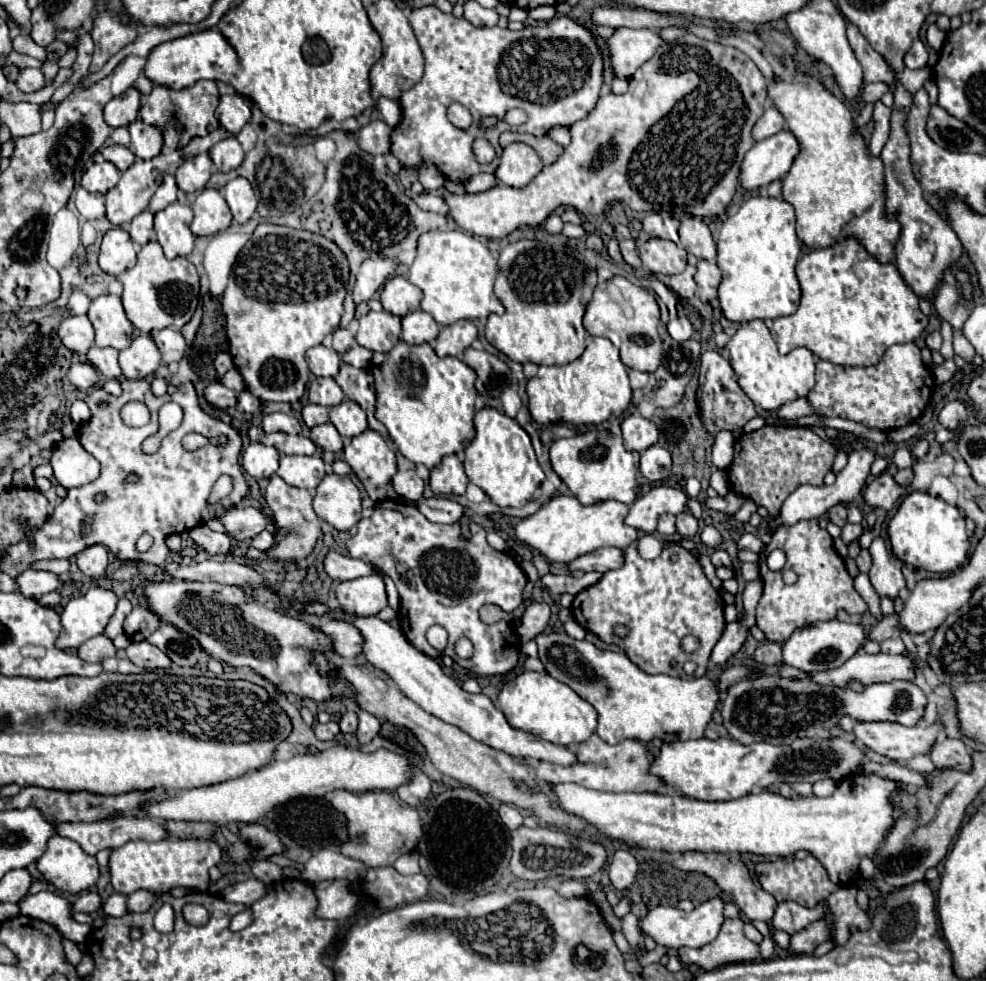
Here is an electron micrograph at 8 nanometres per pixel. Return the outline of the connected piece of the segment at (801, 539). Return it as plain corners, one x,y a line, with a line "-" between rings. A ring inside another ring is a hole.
818,519
798,521
796,525
780,525
774,531
772,541
760,553
758,565
764,593
756,607
756,625
768,641
784,643
792,635
792,631
800,627
836,619
836,613
840,609
848,615
862,615
868,609
864,599
856,593
852,577
846,571
844,559
834,549
830,533
818,525
-
774,549
782,549
786,553
786,569
792,569
798,575
796,583
786,585
782,579
782,571
770,571
766,567
766,557

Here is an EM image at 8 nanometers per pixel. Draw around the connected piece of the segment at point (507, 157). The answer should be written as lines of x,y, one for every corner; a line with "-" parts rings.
512,143
504,149
496,177
508,187
526,187
540,171
542,161
526,143

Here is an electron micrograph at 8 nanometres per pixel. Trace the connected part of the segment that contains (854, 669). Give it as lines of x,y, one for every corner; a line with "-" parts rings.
864,651
856,653
856,657
850,657
840,669
820,671
812,673
810,679
818,685
832,685
846,689
850,681
860,681
862,685
872,683
890,683
896,679
914,679
914,663
908,657
908,653
902,655
868,655

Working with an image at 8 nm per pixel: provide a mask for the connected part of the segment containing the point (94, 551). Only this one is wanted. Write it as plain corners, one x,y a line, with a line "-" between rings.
92,545
76,555
78,569
88,577
102,577
108,565
108,553
102,545

